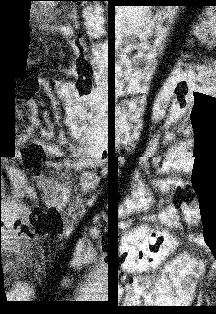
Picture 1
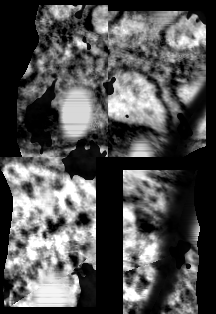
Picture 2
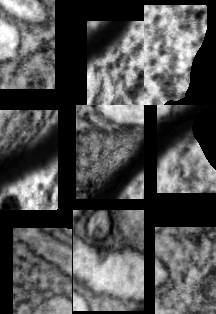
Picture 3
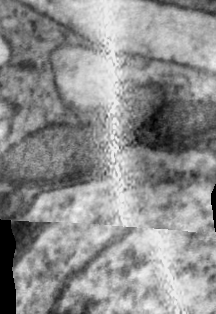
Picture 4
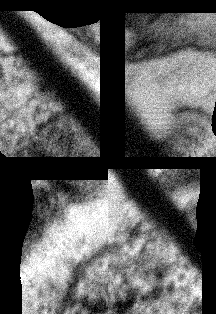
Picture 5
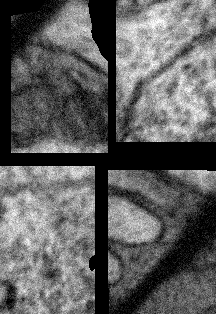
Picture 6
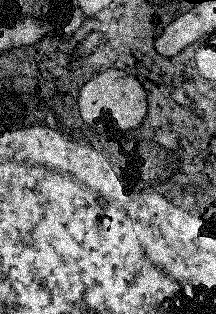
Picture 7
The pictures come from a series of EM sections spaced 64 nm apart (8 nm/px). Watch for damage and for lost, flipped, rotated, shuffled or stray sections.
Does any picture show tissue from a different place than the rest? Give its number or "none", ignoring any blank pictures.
1

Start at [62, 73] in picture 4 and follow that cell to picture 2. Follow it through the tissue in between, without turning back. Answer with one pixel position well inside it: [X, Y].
[127, 97]

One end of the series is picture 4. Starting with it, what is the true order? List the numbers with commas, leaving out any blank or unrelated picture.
4, 5, 6, 3, 7, 2

